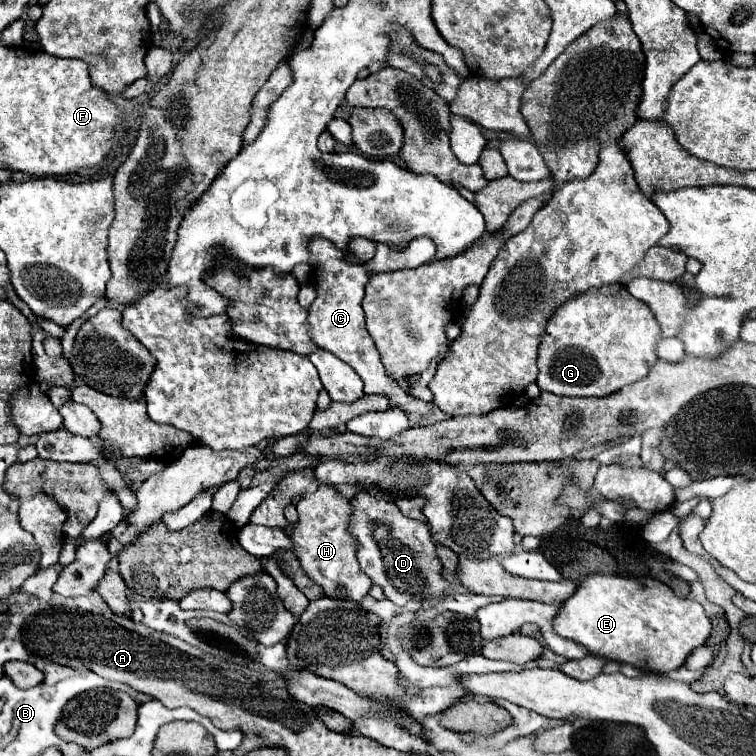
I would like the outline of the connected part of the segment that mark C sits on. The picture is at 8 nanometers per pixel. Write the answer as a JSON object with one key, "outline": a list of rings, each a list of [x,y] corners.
{"outline":[[[317,237],[309,241],[309,253],[311,253],[311,283],[317,291],[317,299],[313,301],[309,309],[309,325],[311,325],[311,337],[313,341],[325,349],[337,355],[341,361],[349,363],[357,375],[365,383],[365,393],[367,395],[385,395],[391,401],[391,407],[399,407],[401,411],[407,413],[411,425],[419,427],[425,425],[425,419],[433,413],[433,403],[419,401],[405,393],[405,389],[397,383],[391,381],[387,375],[381,357],[377,353],[377,347],[371,339],[371,335],[365,329],[365,317],[363,317],[363,295],[365,295],[365,285],[369,281],[369,275],[361,263],[353,263],[345,259],[345,253],[337,249],[329,239]]]}

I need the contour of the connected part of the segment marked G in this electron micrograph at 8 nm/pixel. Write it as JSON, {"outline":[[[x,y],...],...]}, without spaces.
{"outline":[[[603,285],[569,299],[549,319],[539,345],[539,377],[541,391],[549,391],[561,397],[607,397],[621,387],[643,379],[657,361],[657,343],[663,339],[661,327],[653,317],[653,311],[637,301],[625,285]]]}

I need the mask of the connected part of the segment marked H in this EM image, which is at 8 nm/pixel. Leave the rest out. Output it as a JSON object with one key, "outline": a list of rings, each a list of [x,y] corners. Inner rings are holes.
{"outline":[[[319,485],[319,489],[311,495],[305,495],[297,503],[299,521],[293,525],[291,541],[297,547],[295,555],[301,561],[305,573],[323,587],[327,597],[333,599],[353,599],[361,601],[371,589],[371,579],[361,571],[355,557],[355,539],[347,531],[349,523],[349,499],[345,499],[335,487]]]}

